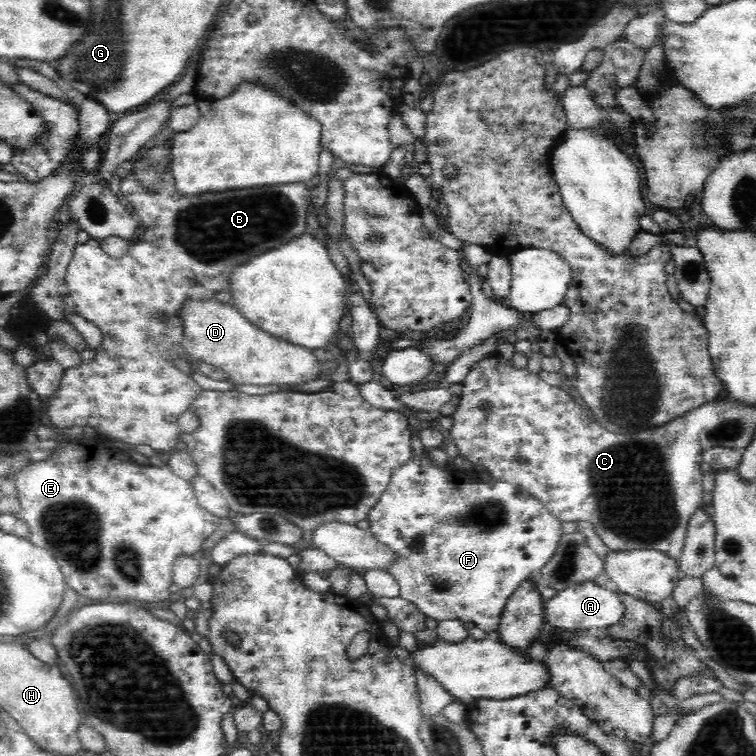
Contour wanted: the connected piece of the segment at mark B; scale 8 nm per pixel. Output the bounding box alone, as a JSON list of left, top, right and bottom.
[47,165,313,455]

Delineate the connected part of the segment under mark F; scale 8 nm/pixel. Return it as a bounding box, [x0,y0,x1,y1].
[367,456,564,633]

